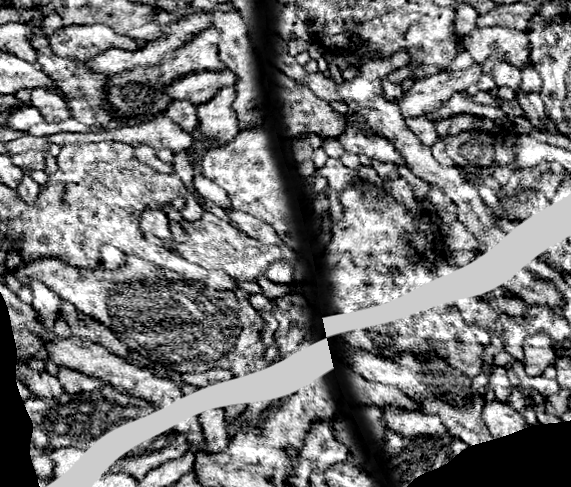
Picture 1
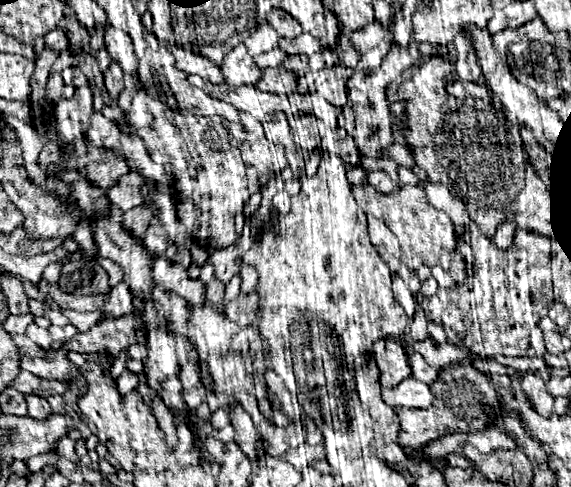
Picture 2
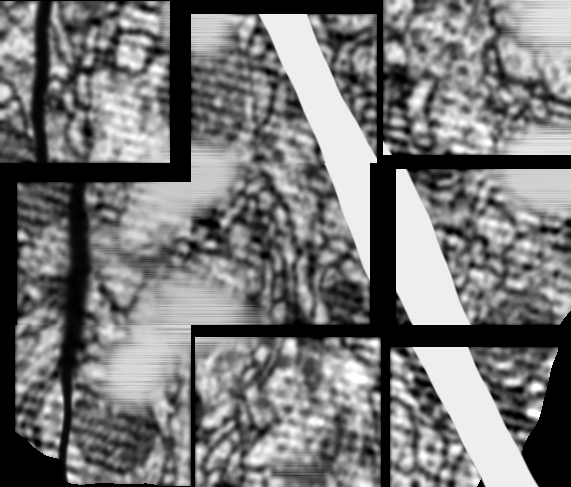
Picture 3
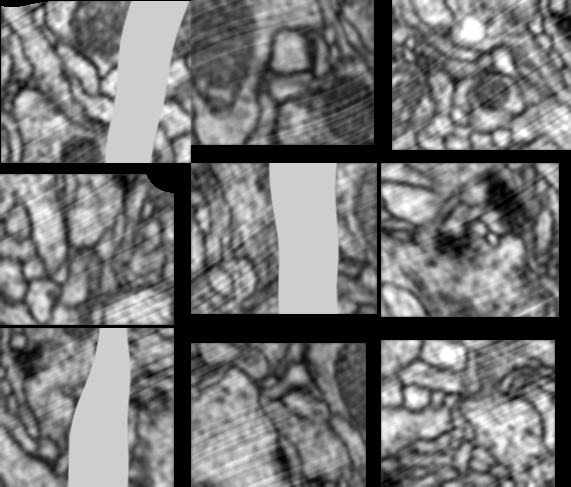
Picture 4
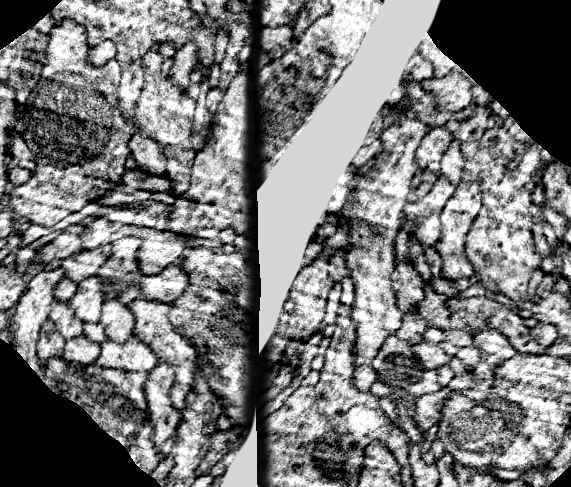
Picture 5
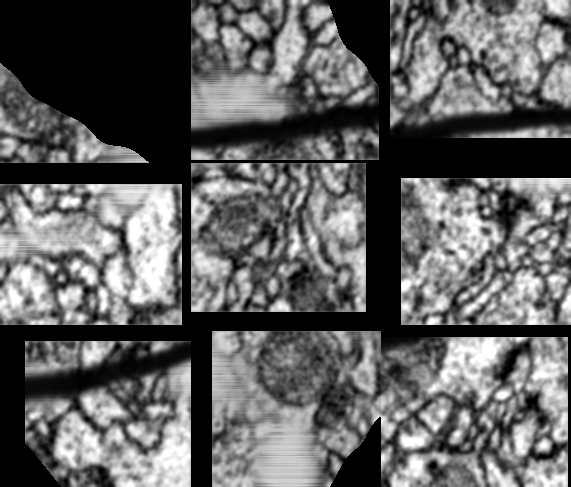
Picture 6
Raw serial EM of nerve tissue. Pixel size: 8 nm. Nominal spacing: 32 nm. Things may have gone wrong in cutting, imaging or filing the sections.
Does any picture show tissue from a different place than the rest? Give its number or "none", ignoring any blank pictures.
none

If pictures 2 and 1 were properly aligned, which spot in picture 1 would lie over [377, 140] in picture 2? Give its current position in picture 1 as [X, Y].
[290, 313]

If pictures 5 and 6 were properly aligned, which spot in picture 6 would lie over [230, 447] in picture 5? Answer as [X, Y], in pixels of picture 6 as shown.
[539, 248]

